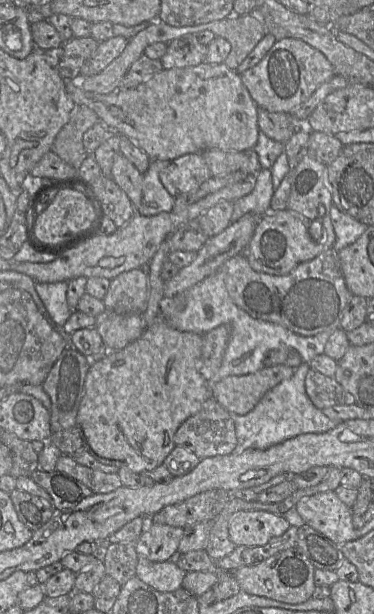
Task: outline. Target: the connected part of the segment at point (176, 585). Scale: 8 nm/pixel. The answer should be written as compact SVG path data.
M138 556L136 576L159 592L173 592L182 587L185 572L171 561L153 562Z

